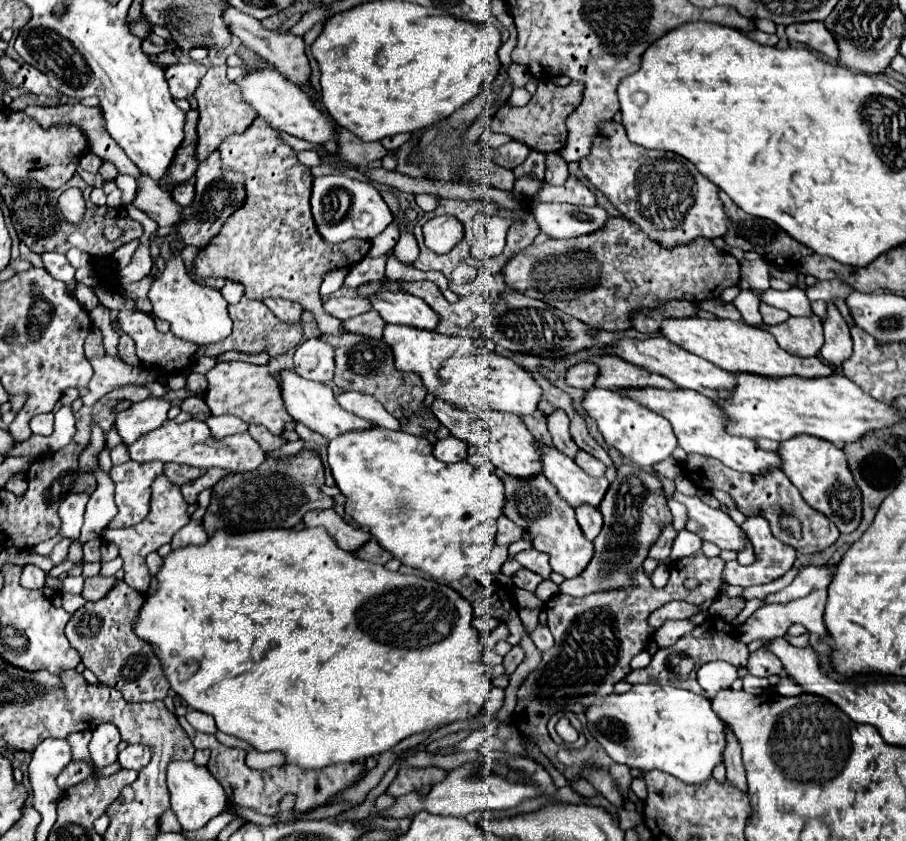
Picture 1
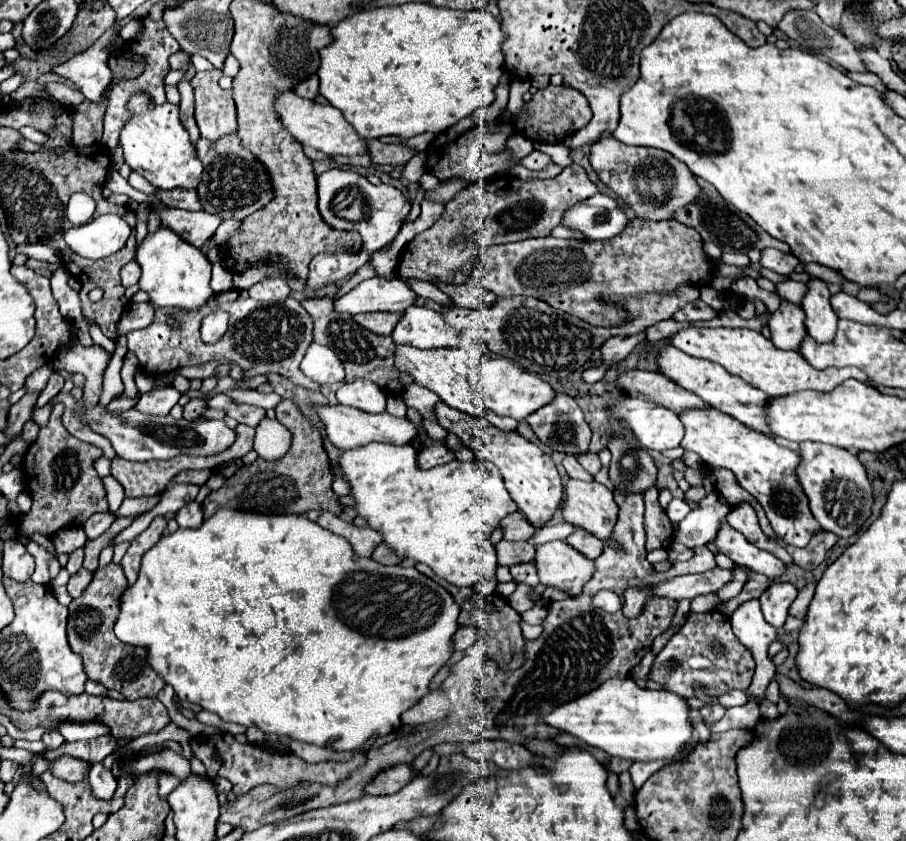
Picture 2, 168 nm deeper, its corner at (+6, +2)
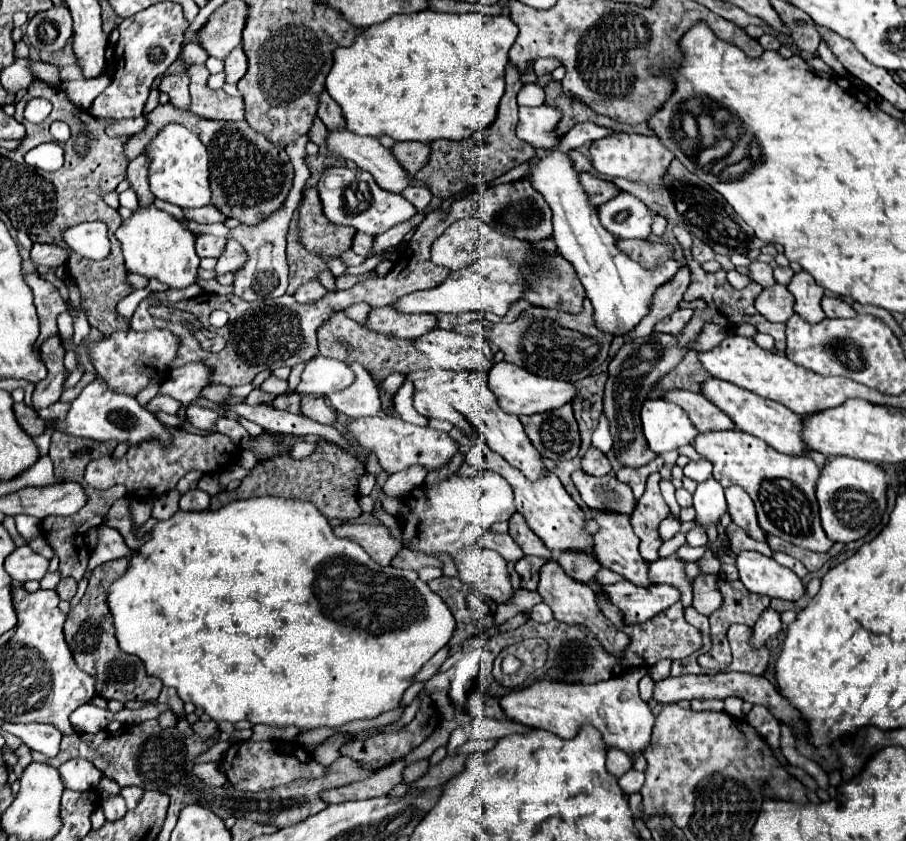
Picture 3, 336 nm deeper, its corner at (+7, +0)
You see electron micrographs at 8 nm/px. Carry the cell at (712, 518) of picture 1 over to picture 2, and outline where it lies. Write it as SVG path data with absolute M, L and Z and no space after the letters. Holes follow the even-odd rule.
M722 521L712 543L718 547L718 551L728 555L734 563L746 565L752 571L762 573L770 579L776 579L784 573L786 565L778 557L774 557L772 553L762 551L756 545L752 545L750 541L746 541L746 537L740 531L732 529L726 521Z

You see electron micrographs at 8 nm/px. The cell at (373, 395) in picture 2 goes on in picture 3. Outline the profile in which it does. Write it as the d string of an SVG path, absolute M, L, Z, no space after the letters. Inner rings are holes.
M352 362L349 367L357 375L357 383L353 383L353 387L349 387L349 389L345 389L341 393L328 395L331 407L337 413L343 413L343 415L347 415L351 419L379 415L381 401L379 401L373 379L369 377L369 373L361 364Z

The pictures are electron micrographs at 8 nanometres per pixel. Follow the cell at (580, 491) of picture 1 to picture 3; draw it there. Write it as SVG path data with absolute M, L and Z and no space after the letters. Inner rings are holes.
M591 511L593 519L599 523L599 533L595 533L595 551L597 559L603 567L619 573L627 581L639 587L647 587L649 581L649 563L639 555L639 537L633 533L629 525L629 517L621 513L611 513L611 511Z

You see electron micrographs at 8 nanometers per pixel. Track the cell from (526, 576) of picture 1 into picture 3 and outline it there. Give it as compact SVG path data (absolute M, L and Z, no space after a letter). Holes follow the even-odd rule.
M523 557L515 563L515 571L521 577L521 589L527 591L537 591L537 583L539 583L539 571L541 567L547 563L547 559L541 557Z

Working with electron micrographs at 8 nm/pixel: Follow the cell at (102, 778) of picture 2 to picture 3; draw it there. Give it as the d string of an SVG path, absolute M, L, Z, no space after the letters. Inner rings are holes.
M119 795L119 797L111 797L111 799L103 801L103 811L105 811L105 817L108 821L121 819L127 813L125 799Z

